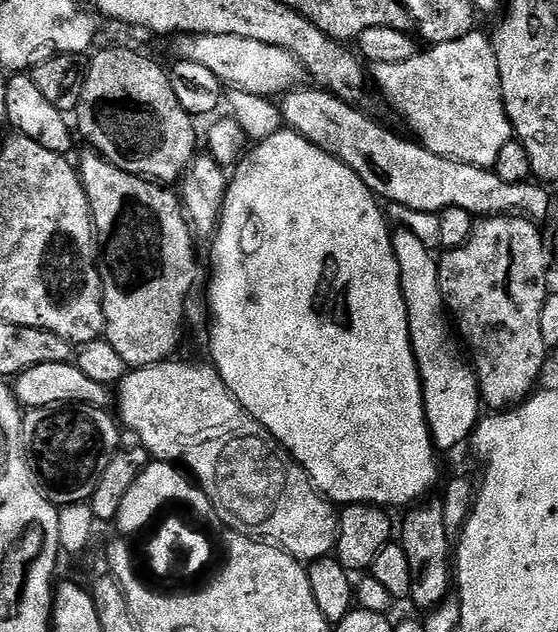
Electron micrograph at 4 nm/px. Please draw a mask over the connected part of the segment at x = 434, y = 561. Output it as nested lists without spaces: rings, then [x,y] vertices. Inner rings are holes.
[[[427,499],[411,507],[400,520],[400,543],[408,554],[408,566],[412,566],[412,590],[409,599],[418,608],[433,610],[452,592],[452,533],[444,526],[444,510],[441,499]]]

